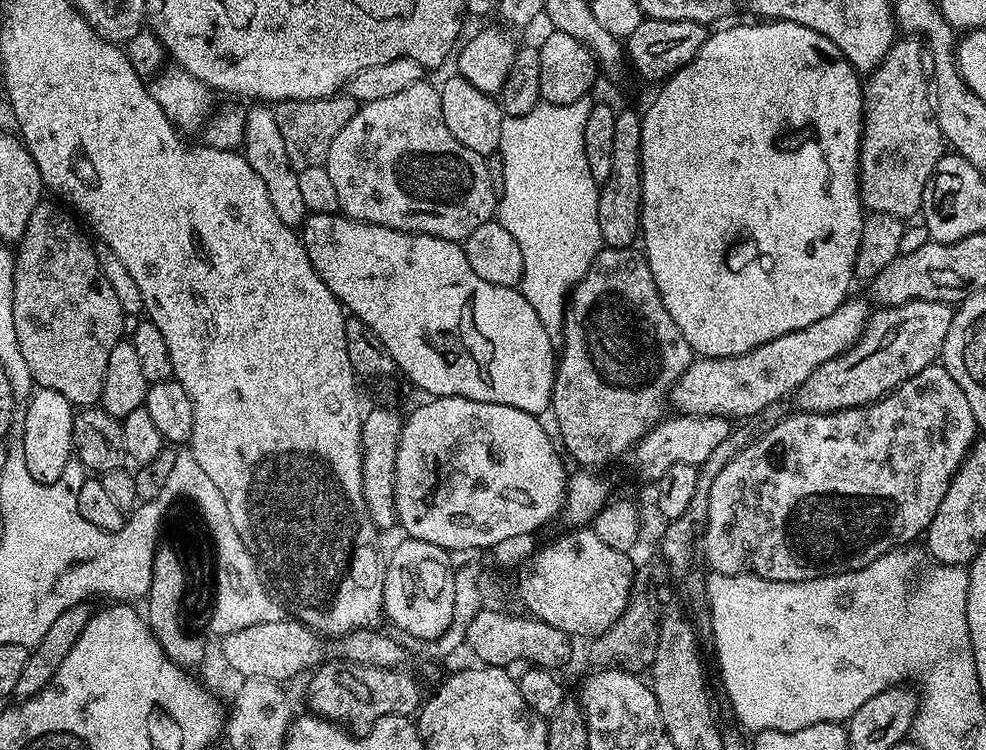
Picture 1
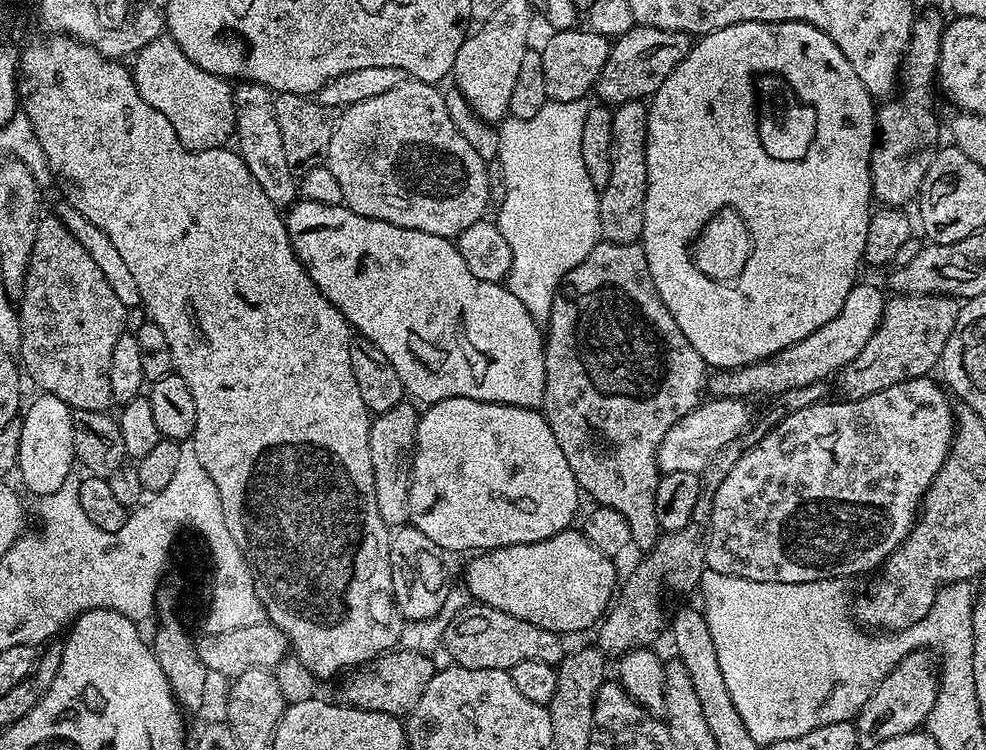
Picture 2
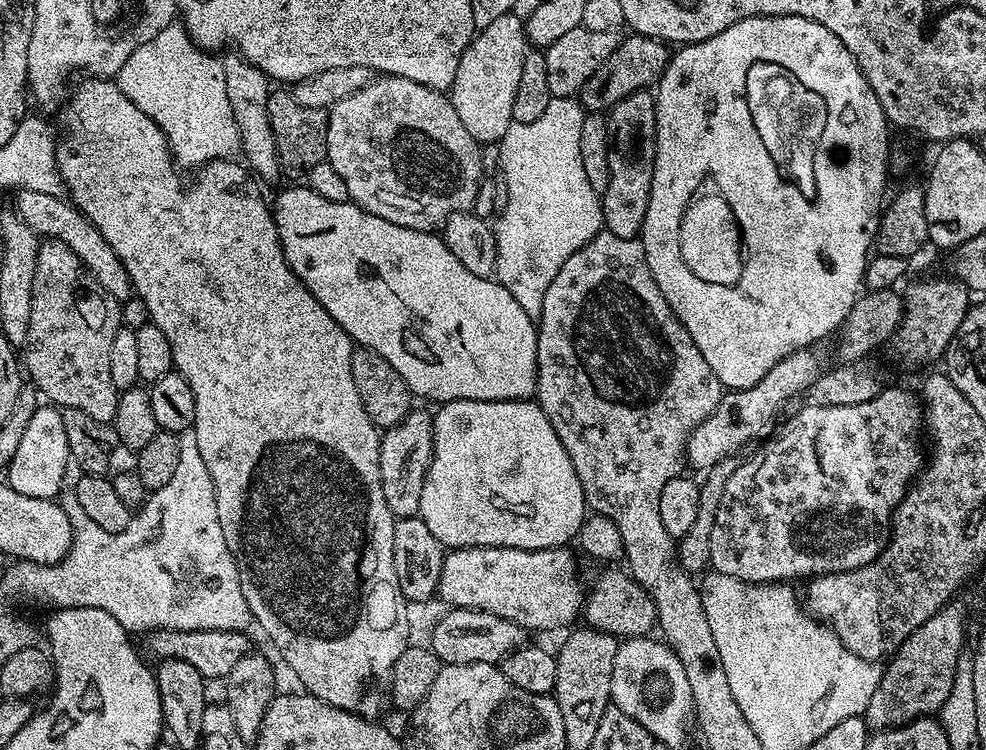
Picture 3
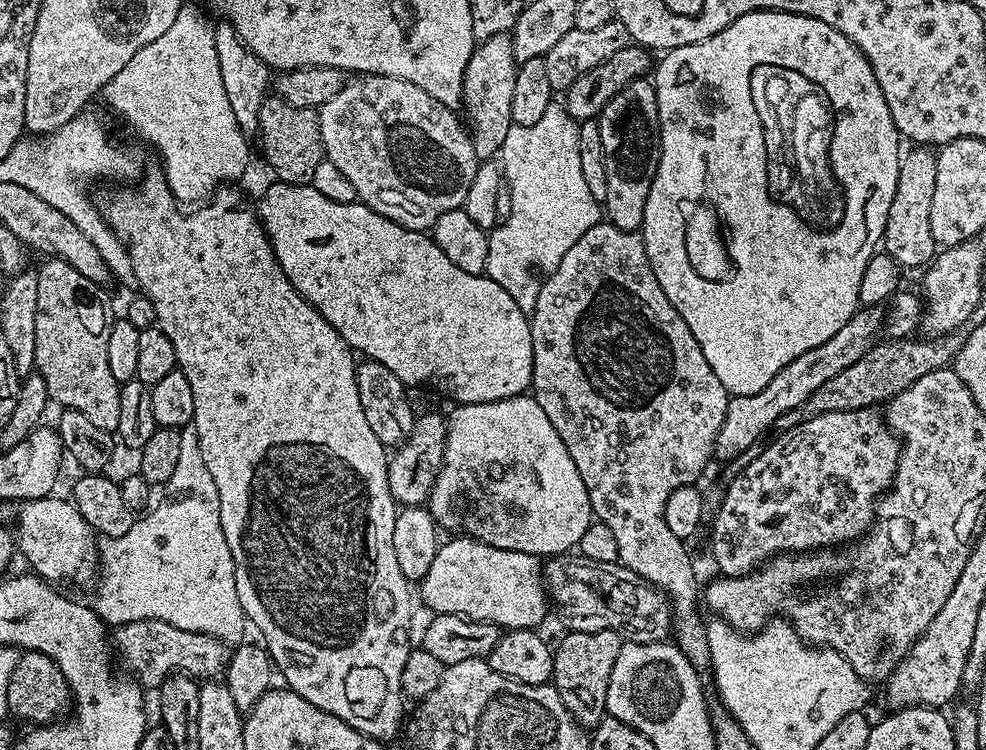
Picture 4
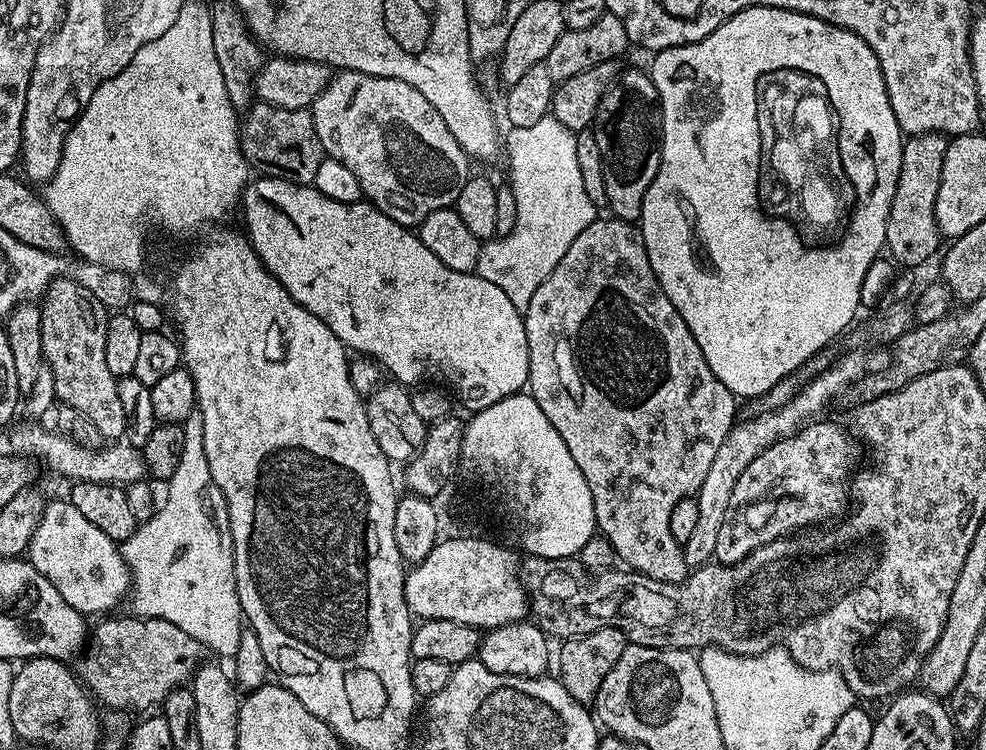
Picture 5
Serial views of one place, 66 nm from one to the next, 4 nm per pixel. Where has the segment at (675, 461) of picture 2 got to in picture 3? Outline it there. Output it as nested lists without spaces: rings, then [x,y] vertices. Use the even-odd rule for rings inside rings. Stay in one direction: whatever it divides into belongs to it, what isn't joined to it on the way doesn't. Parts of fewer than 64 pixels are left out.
[[[816,346],[798,350],[782,358],[782,362],[778,362],[778,366],[774,366],[774,370],[770,370],[770,374],[763,376],[754,386],[725,391],[716,409],[688,435],[687,463],[699,470],[707,470],[714,466],[714,462],[741,451],[744,443],[755,445],[771,436],[778,424],[776,415],[783,410],[784,403],[795,396],[803,397],[808,388],[814,386],[814,378],[826,370],[826,364],[820,361],[820,350]]]

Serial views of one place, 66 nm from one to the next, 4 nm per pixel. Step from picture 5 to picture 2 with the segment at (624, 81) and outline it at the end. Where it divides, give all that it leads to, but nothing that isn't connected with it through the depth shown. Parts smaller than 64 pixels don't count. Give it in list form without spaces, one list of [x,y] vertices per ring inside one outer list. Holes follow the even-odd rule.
[[[628,100],[612,114],[610,142],[610,182],[599,189],[600,235],[619,244],[635,244],[644,235],[646,214],[646,138],[648,137],[648,104]]]

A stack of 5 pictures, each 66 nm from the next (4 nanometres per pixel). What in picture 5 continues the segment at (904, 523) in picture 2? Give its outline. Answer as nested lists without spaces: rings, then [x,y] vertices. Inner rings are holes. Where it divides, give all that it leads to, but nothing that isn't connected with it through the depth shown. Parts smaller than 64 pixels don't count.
[[[828,418],[808,424],[798,434],[774,442],[774,446],[758,454],[758,458],[754,458],[754,462],[750,462],[750,466],[742,470],[742,478],[738,478],[734,494],[730,494],[726,522],[722,522],[722,530],[718,533],[715,559],[719,563],[737,564],[766,542],[781,540],[784,536],[823,525],[820,524],[823,520],[835,521],[849,511],[850,500],[846,495],[846,485],[857,471],[861,445],[854,439],[853,433],[845,428],[840,424],[831,424]]]

